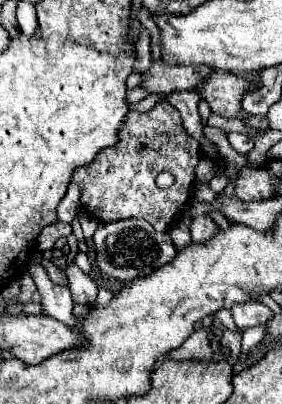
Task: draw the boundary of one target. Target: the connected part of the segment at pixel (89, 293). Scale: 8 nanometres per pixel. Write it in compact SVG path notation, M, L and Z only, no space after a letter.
M68 264L66 268L66 276L68 276L68 288L70 294L74 298L76 304L84 304L84 306L92 306L96 300L96 292L98 292L98 284L86 276L76 264Z

